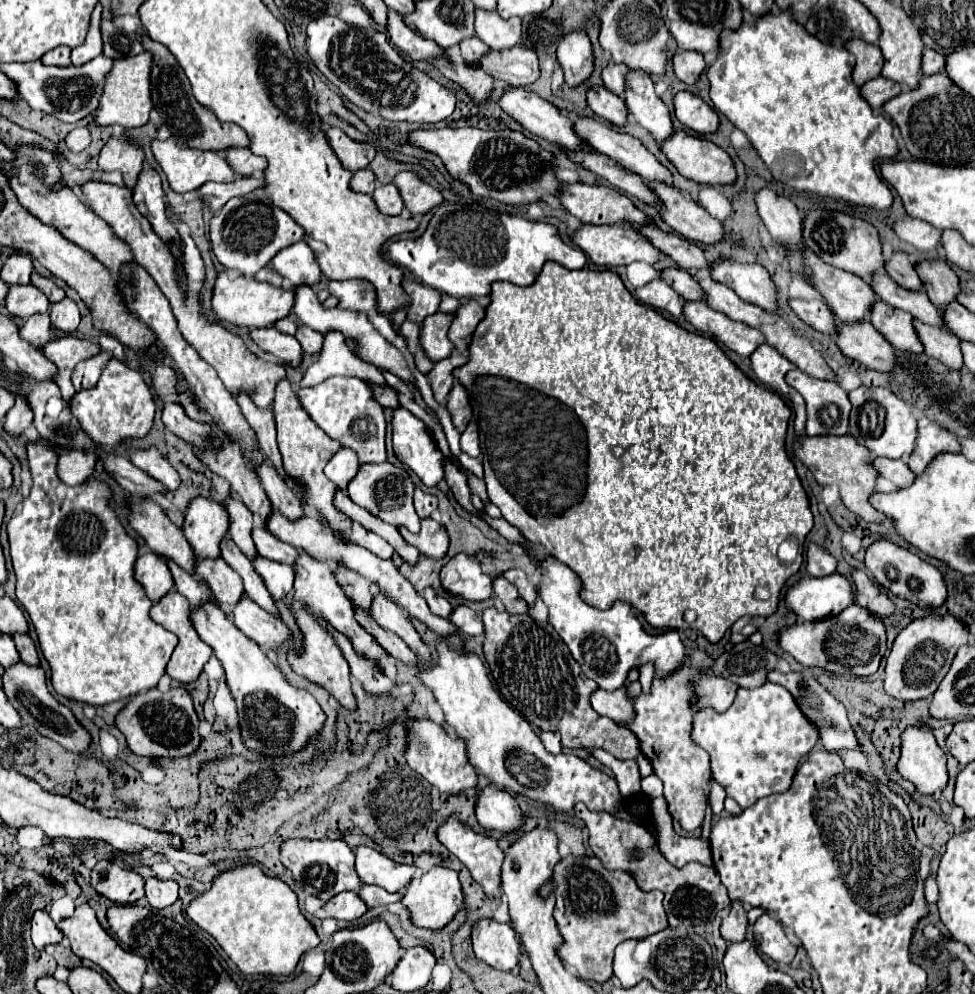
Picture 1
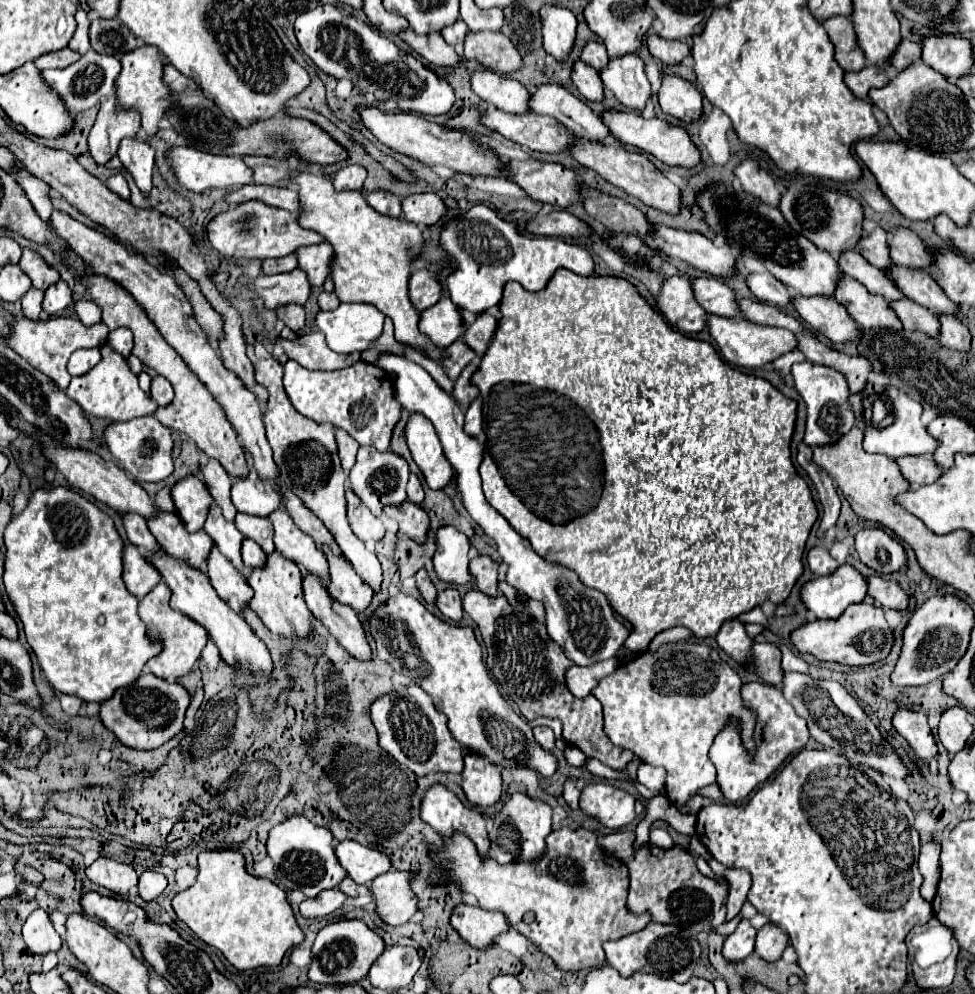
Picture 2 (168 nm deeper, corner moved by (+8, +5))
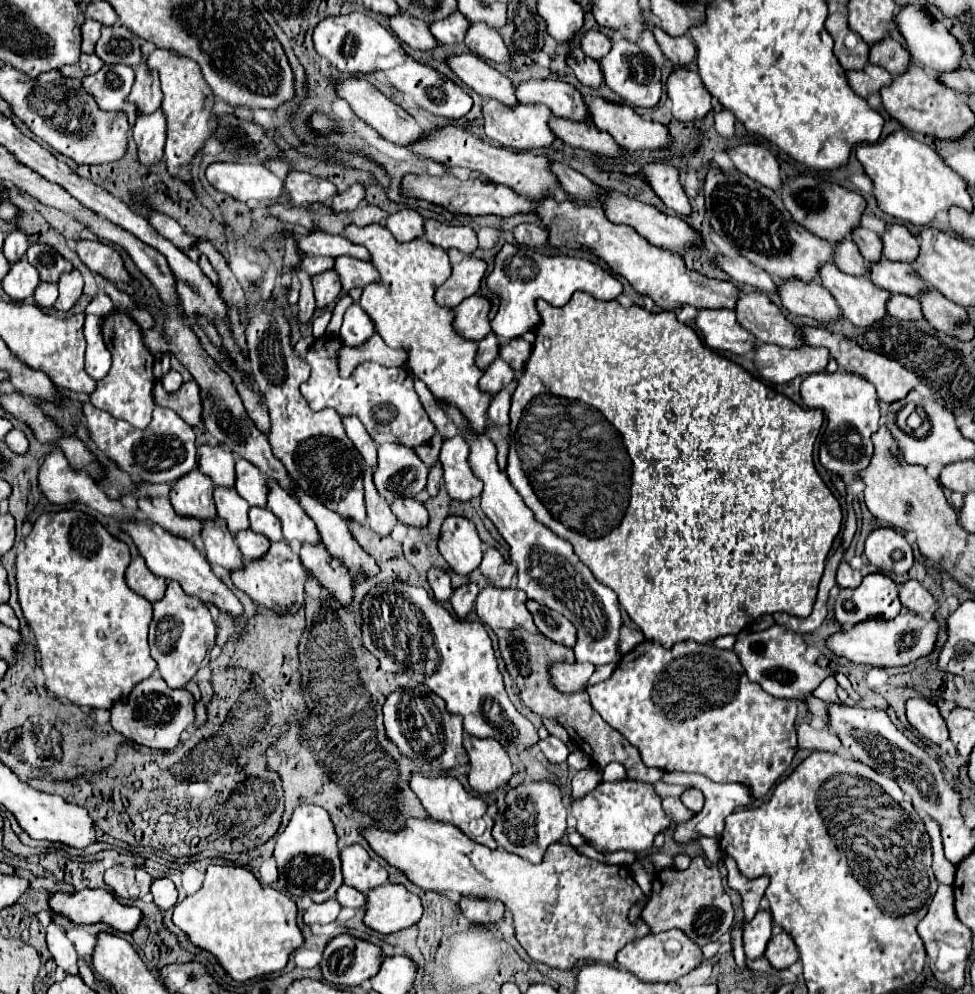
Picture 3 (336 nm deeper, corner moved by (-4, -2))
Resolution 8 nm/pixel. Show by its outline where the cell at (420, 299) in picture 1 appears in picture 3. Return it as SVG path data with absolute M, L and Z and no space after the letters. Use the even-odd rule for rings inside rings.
M465 255L461 263L453 265L453 273L443 283L443 287L437 289L435 293L437 303L445 307L457 307L457 303L479 291L485 271L487 271L487 261Z

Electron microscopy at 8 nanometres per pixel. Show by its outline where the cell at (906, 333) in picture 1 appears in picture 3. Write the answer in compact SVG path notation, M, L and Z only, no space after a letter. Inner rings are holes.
M829 261L819 267L819 279L837 301L841 315L847 317L853 325L867 327L869 323L885 317L885 303L891 293L873 285L867 275L847 275Z

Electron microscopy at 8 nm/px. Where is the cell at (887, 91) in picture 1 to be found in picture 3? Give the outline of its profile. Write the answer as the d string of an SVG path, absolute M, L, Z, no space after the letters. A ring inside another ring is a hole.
M867 63L865 69L861 71L849 71L847 79L851 89L861 97L867 97L869 93L877 93L881 87L891 83L891 75L883 67L871 63Z

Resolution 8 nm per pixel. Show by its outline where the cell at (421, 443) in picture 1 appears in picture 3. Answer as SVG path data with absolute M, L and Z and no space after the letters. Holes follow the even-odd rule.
M461 435L443 441L439 459L445 469L445 485L451 499L469 501L481 495L481 479L469 467L469 445Z

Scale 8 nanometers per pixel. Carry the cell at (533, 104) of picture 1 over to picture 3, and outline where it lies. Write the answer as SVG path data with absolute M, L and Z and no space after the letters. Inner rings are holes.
M467 53L467 55L449 55L445 61L451 67L451 71L481 97L497 99L507 105L517 103L515 85L497 69L493 69L485 59Z

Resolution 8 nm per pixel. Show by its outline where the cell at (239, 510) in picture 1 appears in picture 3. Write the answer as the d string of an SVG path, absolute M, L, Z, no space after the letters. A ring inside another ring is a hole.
M201 443L197 445L199 455L199 471L205 473L215 485L227 485L233 487L233 471L235 471L235 457L229 449L223 449L221 445Z

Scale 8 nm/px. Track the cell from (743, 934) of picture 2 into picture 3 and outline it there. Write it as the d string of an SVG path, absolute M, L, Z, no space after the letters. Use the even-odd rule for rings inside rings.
M757 911L755 919L745 923L743 929L743 947L749 959L757 959L765 953L765 945L771 937L771 927L773 927L773 919L769 911Z

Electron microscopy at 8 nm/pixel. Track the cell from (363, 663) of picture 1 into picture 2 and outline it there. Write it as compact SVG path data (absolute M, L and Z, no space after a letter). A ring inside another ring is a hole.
M305 576L303 580L305 602L313 616L321 620L321 624L329 630L329 634L357 660L371 660L373 652L363 632L363 624L357 614L349 608L333 600L325 586L315 576Z

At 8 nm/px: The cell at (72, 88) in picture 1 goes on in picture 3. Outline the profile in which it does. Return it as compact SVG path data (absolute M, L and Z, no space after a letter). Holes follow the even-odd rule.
M103 65L99 73L83 79L85 91L95 97L103 111L121 111L129 117L130 130L136 120L136 107L127 101L133 87L133 77L135 71L127 65Z

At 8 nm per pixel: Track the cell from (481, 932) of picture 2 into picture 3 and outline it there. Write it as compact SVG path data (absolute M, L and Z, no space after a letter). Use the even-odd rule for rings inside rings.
M461 899L459 907L469 921L481 925L493 925L505 913L503 903L497 903L495 899Z

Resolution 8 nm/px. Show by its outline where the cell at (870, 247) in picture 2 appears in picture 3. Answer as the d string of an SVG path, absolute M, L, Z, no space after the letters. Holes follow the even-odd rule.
M857 225L857 227L851 231L851 235L853 235L853 241L857 243L861 255L863 255L869 263L875 263L875 261L881 259L881 247L883 247L883 243L881 243L881 237L879 237L877 233L865 229L863 225Z

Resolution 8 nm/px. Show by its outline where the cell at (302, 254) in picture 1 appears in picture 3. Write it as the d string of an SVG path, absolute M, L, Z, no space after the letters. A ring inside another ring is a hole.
M337 257L335 271L341 275L343 293L347 293L353 287L367 287L369 283L379 281L379 271L373 267L373 263L355 259L355 257Z

